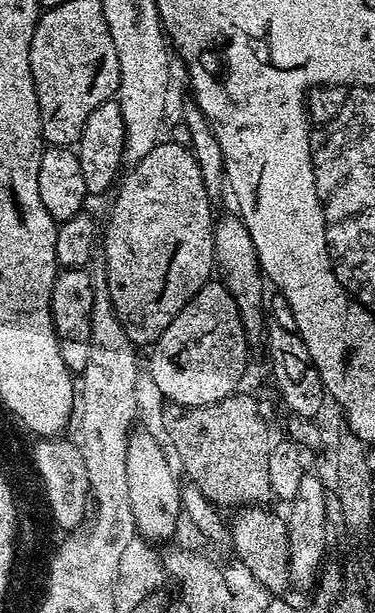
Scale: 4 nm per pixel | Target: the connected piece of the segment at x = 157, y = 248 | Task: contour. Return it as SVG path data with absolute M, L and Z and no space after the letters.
M169 139L159 140L158 145L152 147L152 151L148 151L148 155L144 155L144 159L140 159L136 164L129 166L128 172L121 178L113 197L114 206L110 209L110 218L107 219L106 225L104 221L104 232L100 237L100 257L102 253L102 261L106 264L104 272L108 295L112 301L112 307L116 311L116 319L120 319L120 327L124 327L124 335L128 335L128 339L135 347L143 347L142 345L150 347L160 339L160 335L164 335L164 331L168 331L168 323L172 323L172 319L176 319L176 315L180 315L182 308L208 284L212 277L210 272L215 272L214 223L216 213L210 210L212 198L204 187L204 175L200 175L200 167L196 163L194 154L189 149L180 147L175 141Z

